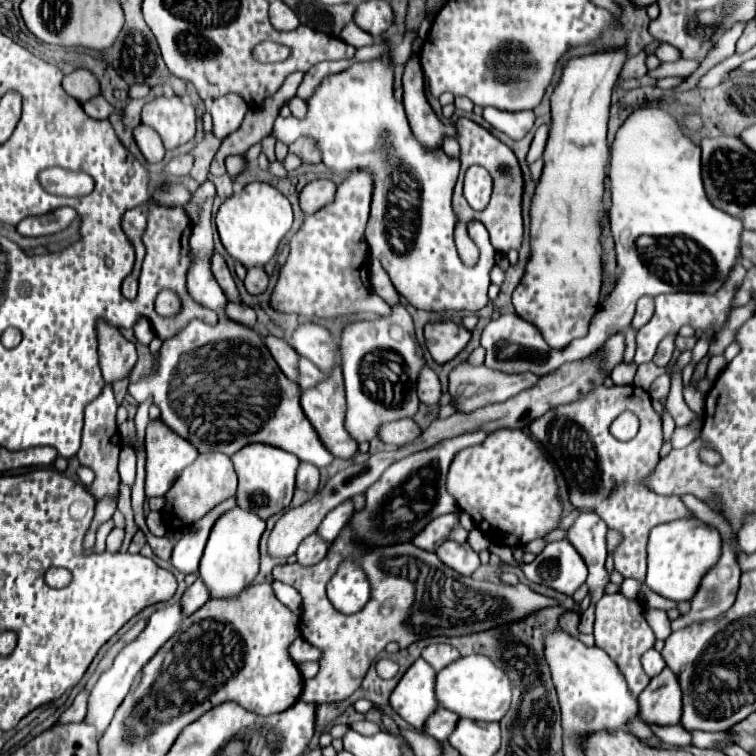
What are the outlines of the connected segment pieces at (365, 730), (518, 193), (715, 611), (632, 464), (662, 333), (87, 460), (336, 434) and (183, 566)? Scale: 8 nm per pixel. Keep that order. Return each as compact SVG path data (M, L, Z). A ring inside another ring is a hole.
M368 720L354 722L354 724L350 724L350 728L352 728L352 730L356 730L356 732L360 732L360 734L366 734L366 736L380 732L380 726L378 726L378 724L374 724L374 722L368 722Z
M460 118L456 122L456 128L458 128L458 142L462 146L462 152L460 152L460 172L456 188L454 188L454 200L452 200L452 208L454 208L456 216L460 218L458 226L456 226L456 244L460 244L460 238L462 238L464 230L466 230L466 224L472 222L472 220L480 220L486 226L486 230L490 232L490 242L496 248L496 252L506 254L508 250L520 250L522 238L524 238L524 220L522 220L524 176L522 176L520 162L518 162L516 154L504 142L500 142L494 134L490 134L486 128L482 128L480 124L476 124L476 122L468 120L468 118ZM472 164L484 166L490 172L492 180L494 180L492 200L490 200L490 204L482 212L472 210L463 195L464 176L466 170Z
M722 538L722 554L720 554L720 560L704 574L696 596L692 596L692 600L690 600L690 612L684 614L684 616L678 616L676 620L672 620L672 631L686 628L686 626L692 626L692 624L696 624L696 622L700 624L700 622L704 622L704 620L712 620L712 618L724 614L724 612L734 604L734 600L736 600L740 574L742 574L742 570L740 570L740 566L738 566L738 550L736 550L734 542Z
M596 386L596 388L592 388L592 392L588 392L588 396L582 396L580 400L574 400L572 404L562 404L558 408L552 408L544 416L536 418L530 424L530 434L538 440L544 454L548 456L548 460L554 462L558 466L558 470L562 472L562 476L568 484L570 502L576 508L592 510L606 522L606 526L610 530L616 530L622 534L622 542L612 552L616 570L624 578L634 578L638 582L644 582L650 530L656 524L664 524L664 522L672 522L672 520L680 520L680 518L694 518L694 512L684 506L680 496L658 496L648 486L644 486L644 478L648 478L654 472L654 468L660 460L660 448L664 442L662 420L660 420L660 414L654 410L648 392L638 386L610 386L610 388ZM624 410L640 412L640 414L636 414L640 418L640 430L634 440L630 440L630 442L618 442L610 434L612 420L616 416L620 416Z
M738 264L730 272L726 284L716 294L684 294L684 292L678 292L678 294L658 294L654 298L656 310L654 310L652 320L646 326L642 326L638 330L638 334L636 334L636 356L634 356L634 362L636 364L650 362L652 356L656 354L656 348L658 348L660 340L666 338L668 334L678 334L678 330L682 326L686 326L686 324L692 326L698 332L708 332L708 330L712 330L714 334L722 332L726 322L728 322L728 316L732 312L732 300L734 300L738 288L740 288L744 276L746 276L746 270L742 268L742 264Z
M106 384L102 394L92 400L84 410L84 426L82 429L82 448L78 450L78 460L80 464L88 466L94 470L96 480L90 486L90 494L100 500L102 496L118 496L118 486L120 486L120 476L118 476L118 454L120 454L120 436L118 436L118 425L116 423L116 413L118 402L112 392L112 384Z
M336 364L332 368L332 372L326 374L326 380L318 382L314 388L302 390L300 396L300 404L302 410L306 414L306 418L310 420L310 424L314 426L314 430L318 432L320 440L328 446L328 450L336 456L336 458L352 458L358 450L358 442L346 432L344 428L344 412L346 412L346 398L344 398L344 380L342 380L342 368Z
M236 498L224 500L222 504L212 508L202 520L198 520L190 534L186 534L178 540L178 544L174 546L172 558L170 558L170 562L176 570L180 570L184 574L196 574L198 572L198 564L200 564L200 558L202 558L210 528L214 526L214 522L218 520L220 514L224 514L226 510L230 510L234 506L236 506Z

